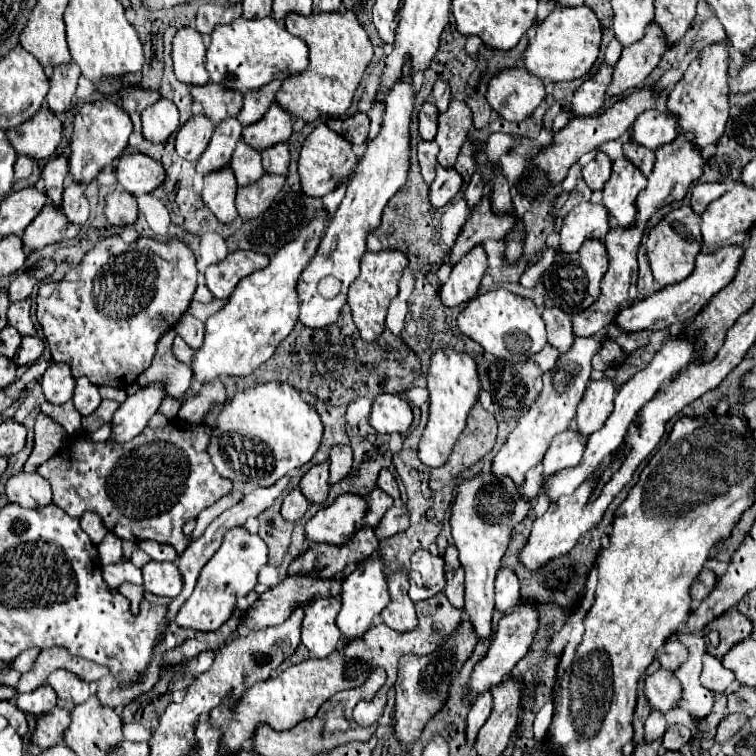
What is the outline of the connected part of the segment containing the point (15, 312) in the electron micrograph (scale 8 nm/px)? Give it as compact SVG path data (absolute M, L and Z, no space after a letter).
M29 301L11 303L9 313L7 313L7 319L9 319L9 325L15 327L21 335L37 335L37 329L35 329L35 325L31 321Z

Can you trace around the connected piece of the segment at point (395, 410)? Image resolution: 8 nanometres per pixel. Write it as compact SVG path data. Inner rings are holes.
M381 393L373 399L369 423L379 433L405 435L413 423L413 413L411 413L409 403L401 399L401 395Z

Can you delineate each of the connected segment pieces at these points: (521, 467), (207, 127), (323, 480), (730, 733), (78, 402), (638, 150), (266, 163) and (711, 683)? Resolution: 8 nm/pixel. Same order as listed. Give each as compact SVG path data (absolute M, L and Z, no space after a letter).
M597 333L593 337L577 337L573 347L559 357L557 365L543 373L543 391L539 393L533 407L519 419L517 427L513 429L513 433L507 437L507 441L493 459L491 475L495 475L495 479L509 477L517 487L521 487L527 471L543 461L543 455L547 453L551 439L571 425L577 413L577 405L591 379L591 357L597 353L605 337L607 333L603 335Z
M205 115L191 117L177 131L177 139L175 139L177 155L183 157L185 161L195 163L203 155L203 151L207 149L213 131L215 131L215 125Z
M321 463L321 465L311 467L303 475L299 487L311 503L323 505L327 501L327 495L329 495L329 463Z
M735 713L735 715L727 715L727 717L719 723L719 727L717 727L715 741L717 741L717 743L729 741L731 737L735 737L735 735L741 731L743 723L747 723L747 715L737 715L737 713Z
M79 377L73 393L73 403L81 415L91 415L99 407L99 391L89 383L87 377Z
M625 143L623 145L623 153L629 157L629 161L633 161L645 175L651 173L653 163L655 163L655 153L647 147L639 147L639 143Z
M287 143L273 145L261 153L263 169L269 175L287 175L289 169L289 147Z
M709 653L703 655L703 673L701 673L701 683L709 691L719 691L725 693L735 681L735 675L721 665L721 661Z

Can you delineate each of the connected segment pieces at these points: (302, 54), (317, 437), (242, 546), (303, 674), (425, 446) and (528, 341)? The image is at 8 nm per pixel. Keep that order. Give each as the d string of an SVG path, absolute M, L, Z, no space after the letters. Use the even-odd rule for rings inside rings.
M239 17L231 25L217 25L211 33L211 47L207 49L205 63L213 83L239 93L259 91L259 87L271 83L271 79L285 81L287 77L305 71L307 65L307 45L301 39L287 33L287 29L279 25L273 17L249 21Z
M265 383L241 391L225 405L219 425L213 429L209 455L215 469L233 483L269 487L283 475L303 467L317 453L323 439L323 423L301 393L289 383Z
M235 527L225 533L223 545L201 569L193 595L179 609L175 623L191 631L215 631L219 629L237 609L237 599L245 597L257 585L257 575L267 563L267 545L259 535L247 533L243 527Z
M439 593L431 599L419 601L415 605L415 609L417 609L419 625L409 633L393 631L391 627L381 623L377 627L371 627L363 637L349 641L343 649L333 651L333 655L329 655L327 659L307 659L303 663L291 665L283 673L269 677L267 681L257 683L255 687L249 687L249 691L243 693L239 707L235 707L235 711L227 711L225 707L213 709L211 723L223 729L221 743L227 743L231 751L237 751L241 747L241 743L251 739L257 723L261 723L261 721L269 723L275 731L287 731L287 729L295 727L299 721L313 717L329 697L333 697L339 691L345 691L345 689L361 687L365 683L367 675L375 667L383 667L387 671L387 683L375 693L375 697L371 701L365 701L365 725L375 723L379 719L379 715L383 713L383 705L387 701L387 691L397 681L399 659L409 653L427 655L427 653L437 651L447 641L447 637L451 637L453 631L459 627L461 613L463 613L463 609L451 607L451 603L447 601L447 597L443 593Z
M453 349L435 351L431 357L427 389L431 405L429 405L429 421L419 441L419 459L427 467L441 467L443 463L447 463L459 435L463 433L471 407L479 401L481 387L479 387L477 363L469 355Z
M493 289L471 299L457 317L457 325L463 335L477 341L487 353L511 363L519 363L523 359L527 361L531 355L539 353L547 343L545 323L535 303L505 289Z

